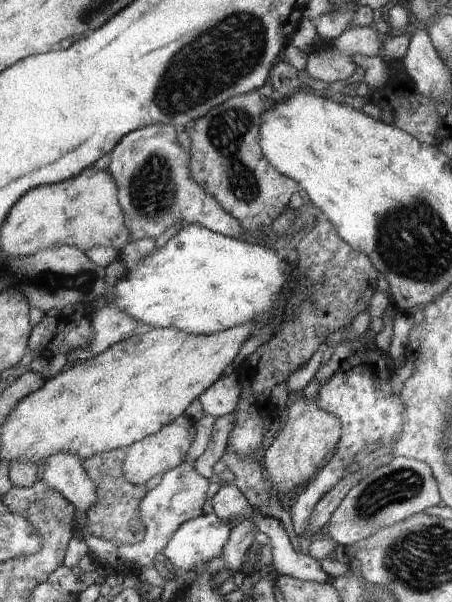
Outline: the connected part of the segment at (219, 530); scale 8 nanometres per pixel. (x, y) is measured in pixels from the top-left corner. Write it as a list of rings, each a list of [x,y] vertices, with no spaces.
[[[214,513],[203,514],[195,519],[186,521],[175,531],[171,541],[167,542],[167,547],[163,549],[162,559],[164,565],[173,565],[181,571],[193,569],[195,565],[201,565],[205,561],[211,561],[219,557],[229,541],[233,523],[219,519]]]

